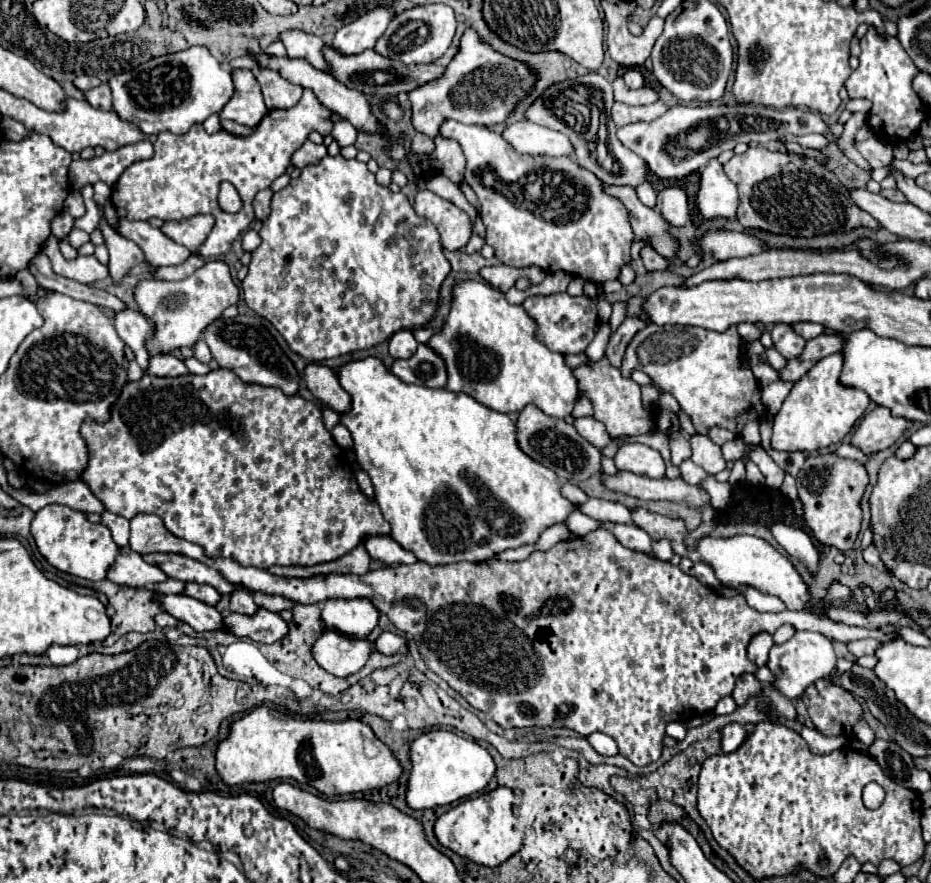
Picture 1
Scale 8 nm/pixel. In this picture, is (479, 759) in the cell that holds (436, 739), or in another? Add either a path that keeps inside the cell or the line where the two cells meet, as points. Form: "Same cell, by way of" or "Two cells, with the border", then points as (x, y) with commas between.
Same cell, by way of (456, 755)

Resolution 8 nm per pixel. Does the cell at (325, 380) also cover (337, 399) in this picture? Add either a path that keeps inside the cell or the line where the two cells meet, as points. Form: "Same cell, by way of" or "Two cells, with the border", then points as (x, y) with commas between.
Same cell, by way of (329, 391)

